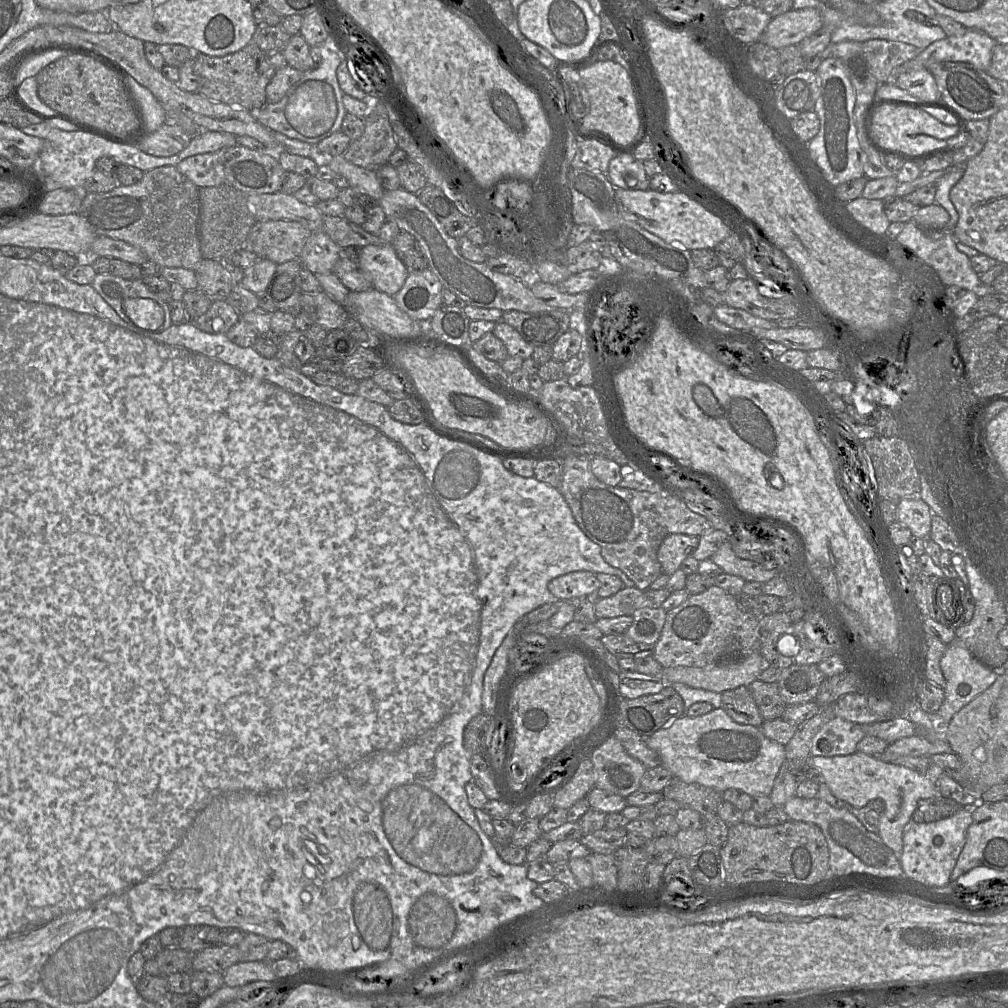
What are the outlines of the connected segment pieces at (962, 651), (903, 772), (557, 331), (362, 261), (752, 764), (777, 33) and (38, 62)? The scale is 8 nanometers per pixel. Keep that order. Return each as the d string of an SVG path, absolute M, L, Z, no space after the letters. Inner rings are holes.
M957 638L954 642L947 645L947 649L940 660L940 667L946 683L944 687L944 701L936 712L936 718L939 725L944 727L959 710L996 681L999 671L981 663Z
M858 751L846 756L810 756L808 759L808 767L812 770L813 776L817 776L826 783L837 799L854 808L862 808L875 799L882 800L884 811L880 818L878 835L885 845L896 854L899 861L901 852L903 851L903 834L905 829L911 822L912 816L920 804L920 801L932 799L938 795L938 779L944 773L944 770L936 764L930 765L925 773L919 773L902 765L885 762L881 760L879 756L867 755Z
M543 309L537 312L504 311L505 322L534 347L553 345L569 329L569 310Z
M392 243L362 247L358 262L369 277L372 288L390 296L396 295L410 274Z
M721 708L696 717L688 717L684 714L668 726L656 731L646 740L646 744L659 754L661 765L674 778L719 792L734 788L751 797L770 796L774 781L785 763L785 746L768 739L759 727L734 722Z
M803 8L790 10L772 18L759 42L781 50L816 33L823 27L823 19L818 10Z
M53 50L29 58L13 73L15 89L18 91L19 85L29 77L36 77L39 98L57 111L56 115L67 116L115 136L124 136L136 127L135 116L125 99L118 75L90 57Z

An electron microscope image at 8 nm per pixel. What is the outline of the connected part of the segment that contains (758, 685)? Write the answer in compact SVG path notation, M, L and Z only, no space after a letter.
M753 681L747 686L764 721L781 718L785 704L781 700L778 684Z

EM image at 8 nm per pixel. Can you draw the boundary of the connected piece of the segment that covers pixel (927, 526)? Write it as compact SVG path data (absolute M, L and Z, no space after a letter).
M906 496L897 503L897 521L905 525L913 536L926 539L931 531L930 507L919 496Z

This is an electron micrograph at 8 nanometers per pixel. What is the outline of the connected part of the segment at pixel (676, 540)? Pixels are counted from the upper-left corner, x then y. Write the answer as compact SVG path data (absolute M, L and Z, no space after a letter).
M669 534L661 542L657 558L661 564L662 573L671 576L681 563L697 548L699 536L686 534Z

